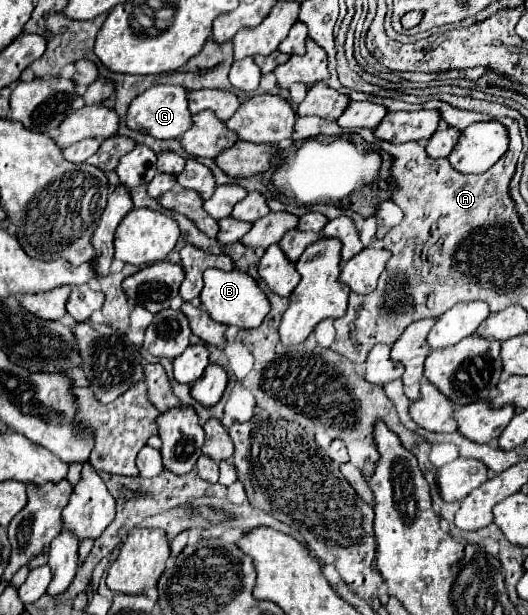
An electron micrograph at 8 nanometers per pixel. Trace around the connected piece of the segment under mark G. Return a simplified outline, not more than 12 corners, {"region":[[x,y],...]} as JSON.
{"region":[[156,85],[130,103],[126,123],[156,139],[192,127],[188,91]]}

